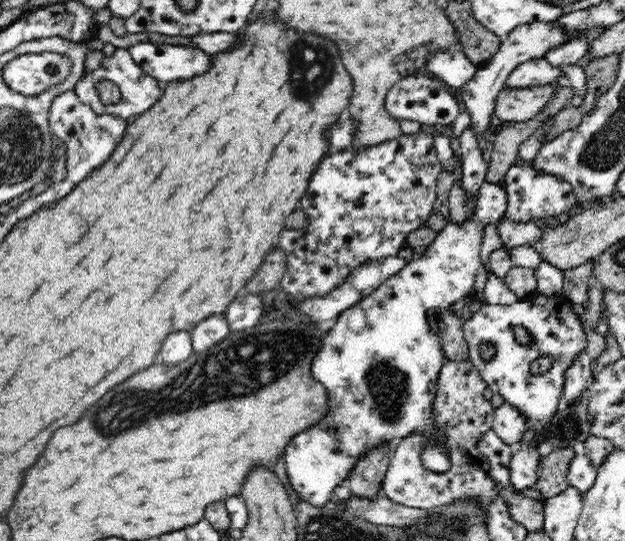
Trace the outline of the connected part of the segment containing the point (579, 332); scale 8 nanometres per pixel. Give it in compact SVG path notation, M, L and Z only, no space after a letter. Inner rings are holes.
M535 294L529 299L519 299L516 303L510 303L510 305L484 303L463 323L463 335L467 341L469 361L478 369L482 379L487 383L487 387L495 393L500 393L506 403L518 408L527 417L529 431L524 435L524 439L515 446L515 452L509 462L510 487L517 494L522 494L524 490L535 487L537 481L536 468L539 466L538 463L540 463L540 458L538 458L538 453L536 452L538 446L536 445L538 443L536 437L540 437L540 433L544 429L544 423L548 423L556 415L558 405L563 397L564 373L573 363L576 353L580 353L586 347L584 327L574 314L571 304L570 301L569 303L557 304L545 295ZM516 325L521 325L532 333L535 339L535 346L528 344L520 345L516 341L513 330ZM482 341L490 341L490 343L496 345L496 357L491 361L484 362L480 357L478 345ZM540 357L550 357L550 360L552 360L551 367L542 375L533 376L530 373L530 365Z

